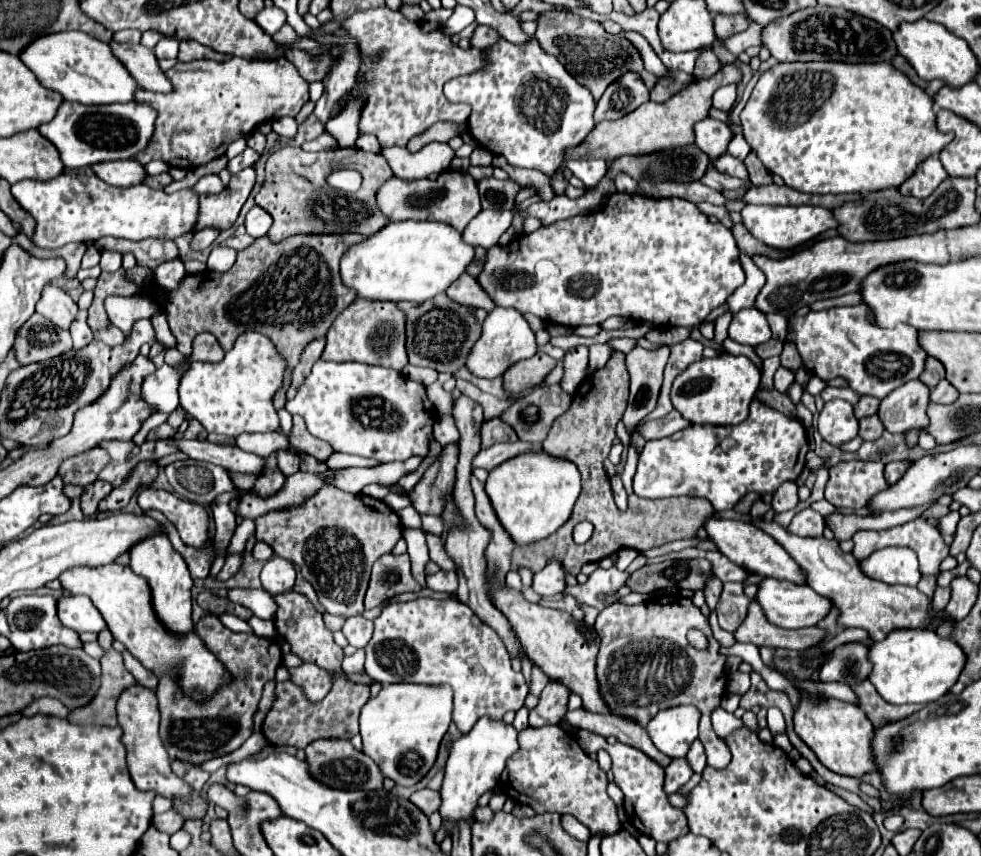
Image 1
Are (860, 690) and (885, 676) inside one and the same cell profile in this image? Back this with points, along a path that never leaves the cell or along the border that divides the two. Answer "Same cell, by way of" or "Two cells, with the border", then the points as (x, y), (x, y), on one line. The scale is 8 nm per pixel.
Two cells, with the border (869, 679), (869, 682), (877, 690), (877, 694), (886, 703), (897, 706), (905, 704), (925, 705)

